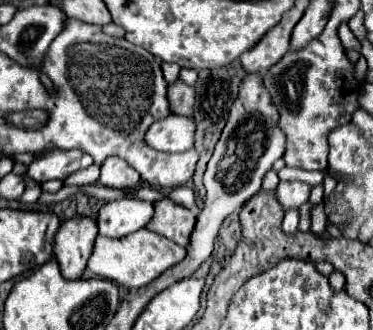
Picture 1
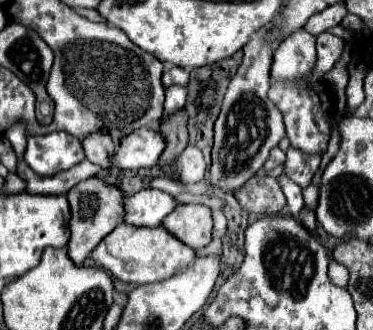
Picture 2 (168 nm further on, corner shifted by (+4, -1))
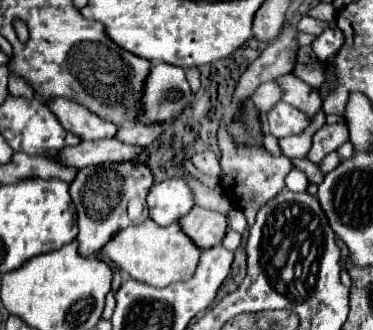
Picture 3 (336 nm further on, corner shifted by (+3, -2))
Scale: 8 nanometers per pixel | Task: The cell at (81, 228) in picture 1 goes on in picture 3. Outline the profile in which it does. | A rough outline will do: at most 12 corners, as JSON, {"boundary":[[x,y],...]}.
{"boundary":[[112,162],[78,170],[78,252],[94,256],[148,218],[152,174]]}

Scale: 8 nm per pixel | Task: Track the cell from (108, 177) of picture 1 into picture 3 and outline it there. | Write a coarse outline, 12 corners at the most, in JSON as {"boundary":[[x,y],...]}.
{"boundary":[[72,100],[48,108],[82,142],[112,138],[116,126]]}

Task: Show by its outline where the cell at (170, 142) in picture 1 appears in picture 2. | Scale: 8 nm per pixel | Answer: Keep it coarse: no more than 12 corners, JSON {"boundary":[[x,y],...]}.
{"boundary":[[141,127],[119,139],[109,161],[119,171],[157,165],[165,141]]}

